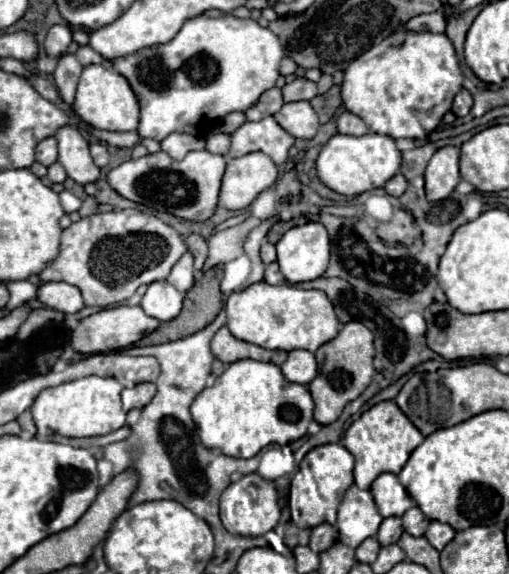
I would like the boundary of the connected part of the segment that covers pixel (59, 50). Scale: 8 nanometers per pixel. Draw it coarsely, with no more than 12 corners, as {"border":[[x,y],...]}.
{"border":[[52,26],[46,34],[48,56],[66,54],[72,32],[68,26]]}

